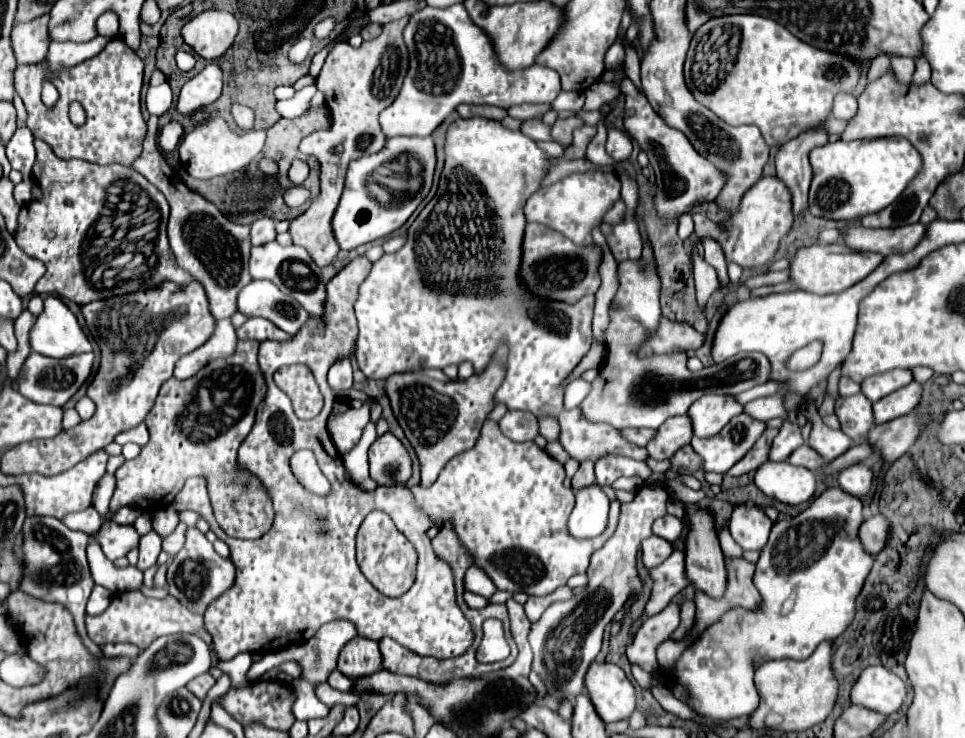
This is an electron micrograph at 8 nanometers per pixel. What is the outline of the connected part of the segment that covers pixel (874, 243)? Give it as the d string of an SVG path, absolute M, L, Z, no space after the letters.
M849 225L843 233L843 241L853 251L873 251L881 255L907 253L923 237L925 225L905 225L895 229L863 229L861 225Z

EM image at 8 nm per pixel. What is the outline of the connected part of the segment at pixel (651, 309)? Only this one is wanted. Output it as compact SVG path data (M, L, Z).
M627 259L619 263L617 273L621 277L621 287L613 299L617 309L611 309L611 323L605 335L607 349L611 351L611 361L603 365L599 377L593 381L591 393L581 403L581 409L589 421L605 421L617 429L659 429L667 417L685 415L691 403L705 393L737 395L769 381L771 367L763 353L737 353L723 363L703 367L697 373L691 373L687 369L685 353L653 355L645 359L637 357L637 349L645 339L645 333L655 331L661 317L661 279L657 261L653 259L651 263L643 263L641 259Z

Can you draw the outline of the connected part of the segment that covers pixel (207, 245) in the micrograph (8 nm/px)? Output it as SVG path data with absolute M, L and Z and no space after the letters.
M151 115L147 121L147 135L143 141L143 151L135 159L133 169L139 171L149 183L153 183L169 201L171 205L171 217L167 225L169 245L171 251L179 263L191 277L203 283L211 313L215 319L231 317L237 311L237 295L239 291L251 281L249 277L249 227L247 225L235 225L221 217L219 209L201 197L199 193L193 193L187 189L183 181L179 181L179 175L175 177L171 173L171 167L163 159L159 147L157 147L157 134L159 131L159 117Z

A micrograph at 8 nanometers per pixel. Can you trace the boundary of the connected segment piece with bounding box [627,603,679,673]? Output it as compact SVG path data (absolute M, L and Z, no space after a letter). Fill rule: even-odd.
M669 603L659 615L647 619L635 635L635 641L627 647L627 657L631 665L653 673L659 669L657 663L657 645L667 641L671 633L679 627L679 605Z

